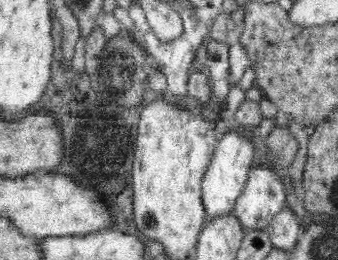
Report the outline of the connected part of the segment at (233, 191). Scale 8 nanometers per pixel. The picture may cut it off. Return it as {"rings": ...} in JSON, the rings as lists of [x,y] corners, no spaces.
{"rings":[[[235,127],[227,128],[223,137],[217,141],[202,181],[201,199],[205,208],[205,221],[215,220],[232,213],[236,199],[241,195],[247,181],[254,161],[254,153],[254,144],[250,136],[241,134]]]}

